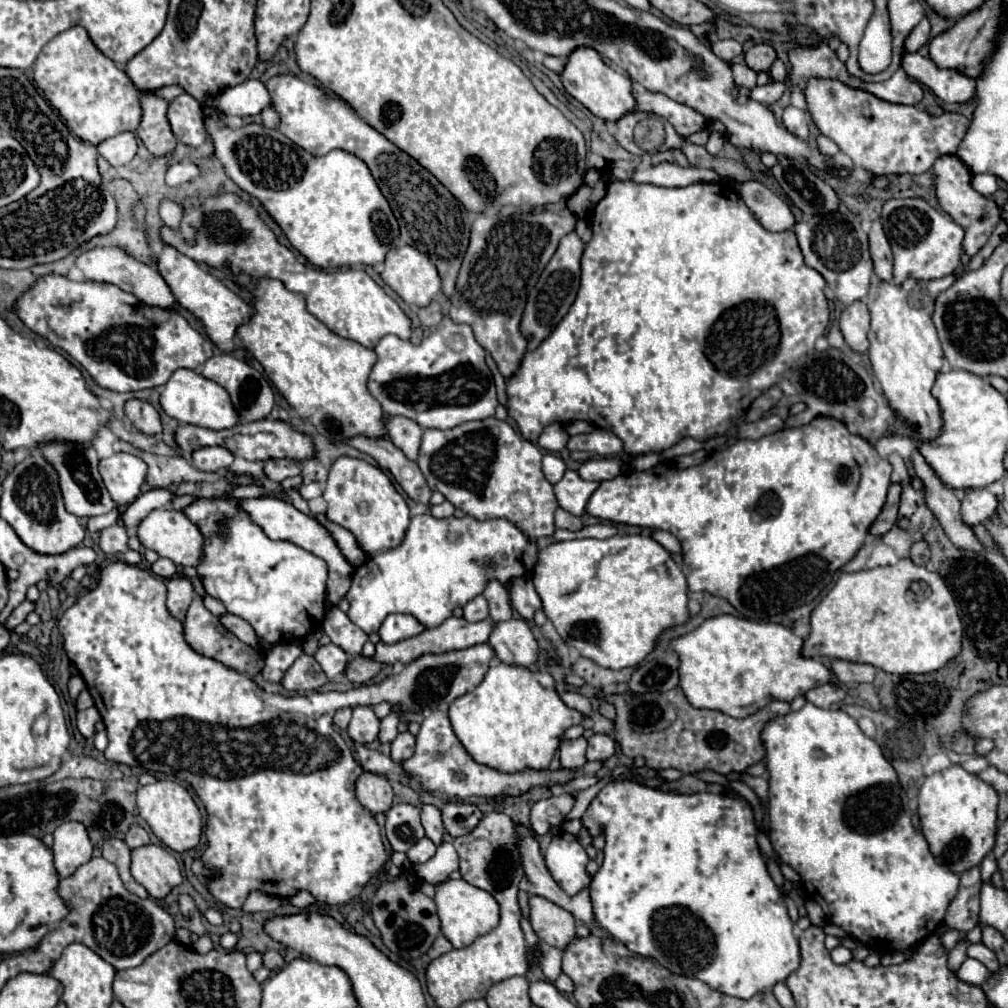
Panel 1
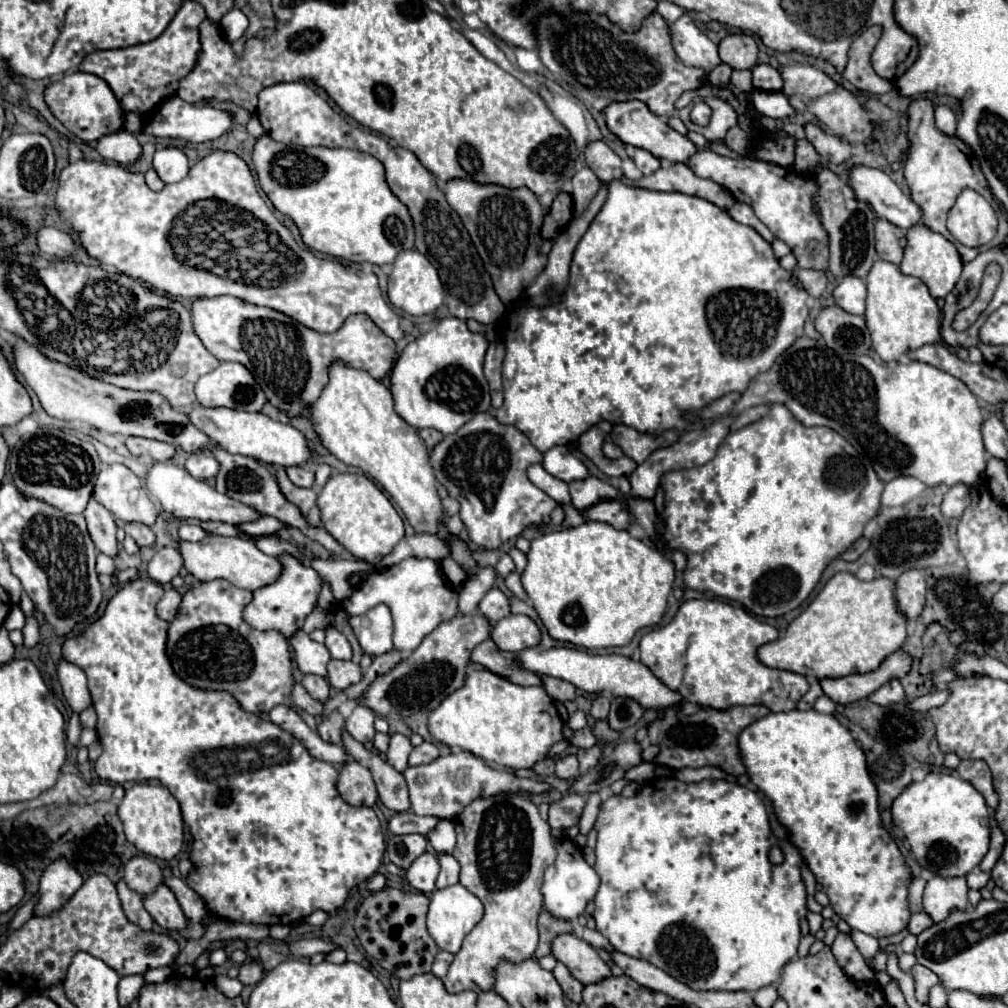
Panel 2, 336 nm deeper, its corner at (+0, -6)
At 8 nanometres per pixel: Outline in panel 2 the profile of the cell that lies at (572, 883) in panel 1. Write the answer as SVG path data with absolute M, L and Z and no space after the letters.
M561 839L557 843L557 859L551 867L545 871L545 881L541 887L543 893L543 907L551 913L555 919L577 919L585 913L587 903L595 897L599 889L599 875L587 861L583 859L581 849L571 839Z

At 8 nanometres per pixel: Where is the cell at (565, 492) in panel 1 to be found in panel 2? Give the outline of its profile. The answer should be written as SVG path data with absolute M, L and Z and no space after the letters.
M553 447L553 449L545 451L543 467L551 475L555 475L567 483L571 483L575 479L585 479L589 475L587 467L567 447Z

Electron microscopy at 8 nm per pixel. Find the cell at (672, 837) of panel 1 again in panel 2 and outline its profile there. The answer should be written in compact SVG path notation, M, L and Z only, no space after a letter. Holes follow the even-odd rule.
M675 777L643 785L643 789L633 797L613 795L607 801L603 801L599 817L595 821L597 829L597 845L595 845L595 871L601 879L599 891L595 895L595 909L593 919L597 931L609 939L615 951L645 959L653 963L655 967L663 969L673 979L679 979L691 989L703 989L703 991L757 991L765 985L777 983L781 977L781 971L785 963L789 963L791 957L797 955L801 931L799 921L807 915L807 891L805 883L801 879L799 867L801 867L801 855L799 849L791 841L779 841L769 825L769 815L765 811L763 801L755 795L755 791L749 791L747 787L741 787L737 783L729 781L699 781L699 783L683 783ZM773 845L781 845L785 853L785 861L781 865L773 865L769 861L769 849Z

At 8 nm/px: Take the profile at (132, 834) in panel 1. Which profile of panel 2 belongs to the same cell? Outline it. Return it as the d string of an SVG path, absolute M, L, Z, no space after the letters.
M137 855L127 861L123 879L129 885L129 889L137 891L141 897L147 897L163 883L163 873L153 859L145 855Z

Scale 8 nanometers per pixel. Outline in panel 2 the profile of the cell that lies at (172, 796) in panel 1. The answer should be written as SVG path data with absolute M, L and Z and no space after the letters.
M135 783L125 791L125 797L119 803L117 815L125 827L125 837L141 853L157 859L173 859L183 845L183 819L179 801L171 791L159 783Z

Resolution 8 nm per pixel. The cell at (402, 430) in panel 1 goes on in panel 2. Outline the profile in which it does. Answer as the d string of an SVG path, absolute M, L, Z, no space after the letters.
M421 429L421 431L419 431L419 437L425 441L425 445L427 445L429 449L433 449L437 443L441 443L441 441L445 439L445 435L439 433L439 431L435 431L435 429Z

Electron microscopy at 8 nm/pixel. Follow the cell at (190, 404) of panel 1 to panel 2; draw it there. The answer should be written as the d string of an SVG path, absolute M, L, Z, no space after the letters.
M197 405L189 409L187 415L199 431L203 431L211 441L219 443L229 453L247 455L261 463L281 465L281 467L301 467L301 465L307 465L311 459L311 449L301 431L297 431L289 423L273 421L263 413L247 413L241 409L225 409L225 407L209 409L209 407Z

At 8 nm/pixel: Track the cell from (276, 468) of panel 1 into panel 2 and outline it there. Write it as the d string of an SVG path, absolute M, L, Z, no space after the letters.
M289 467L287 469L287 475L291 479L293 485L297 487L311 487L313 481L315 481L315 475L311 469L305 469L305 467Z

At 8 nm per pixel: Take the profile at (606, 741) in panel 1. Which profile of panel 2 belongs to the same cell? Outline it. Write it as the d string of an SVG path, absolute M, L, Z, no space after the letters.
M597 745L591 747L591 749L587 749L587 751L579 749L577 759L579 759L579 771L585 773L585 771L589 771L589 769L593 769L597 765L597 761L601 759L601 749Z

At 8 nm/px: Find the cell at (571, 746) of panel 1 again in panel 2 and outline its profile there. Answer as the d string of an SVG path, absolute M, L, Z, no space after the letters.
M567 755L563 759L557 759L557 765L555 765L555 775L559 779L565 779L565 781L571 781L579 775L579 761L575 755Z

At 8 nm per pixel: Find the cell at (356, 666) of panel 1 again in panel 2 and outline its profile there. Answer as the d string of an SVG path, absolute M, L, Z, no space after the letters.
M329 661L327 665L327 681L335 689L347 689L349 685L359 683L361 677L361 667L353 661Z

